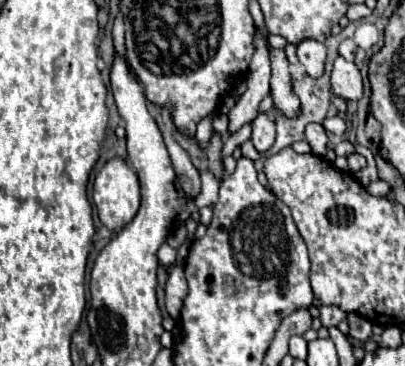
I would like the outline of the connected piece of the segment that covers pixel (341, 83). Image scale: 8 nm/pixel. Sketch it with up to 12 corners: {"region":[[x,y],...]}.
{"region":[[338,56],[330,76],[340,98],[362,98],[362,76],[354,62]]}

